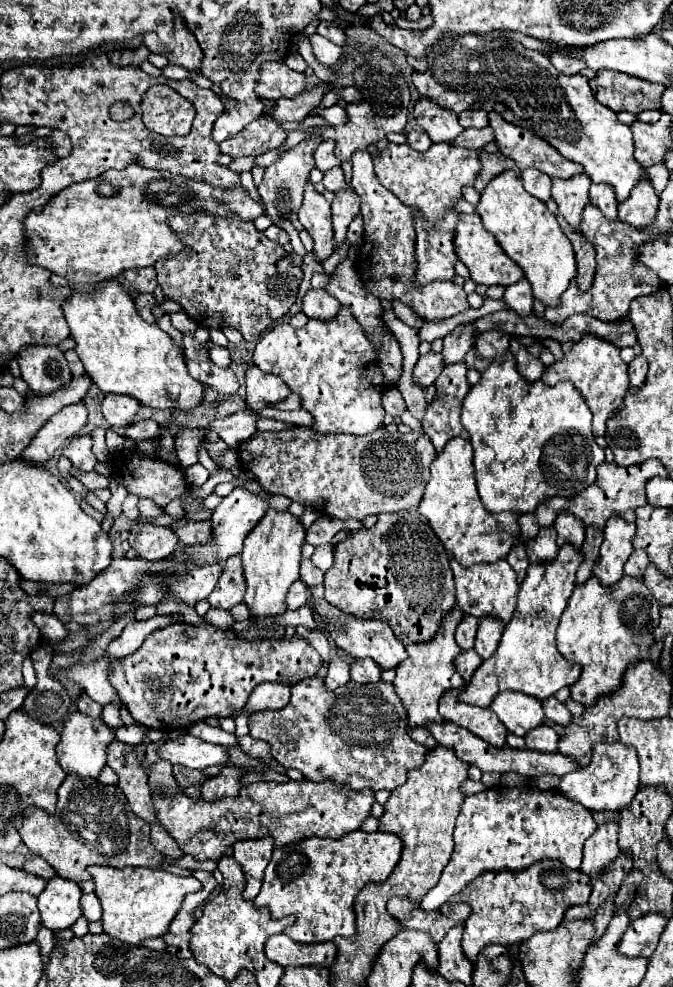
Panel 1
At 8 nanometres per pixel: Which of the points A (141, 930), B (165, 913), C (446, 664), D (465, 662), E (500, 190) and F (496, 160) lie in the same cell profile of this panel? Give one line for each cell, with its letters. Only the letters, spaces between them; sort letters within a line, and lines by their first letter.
A B
C
D
E
F

